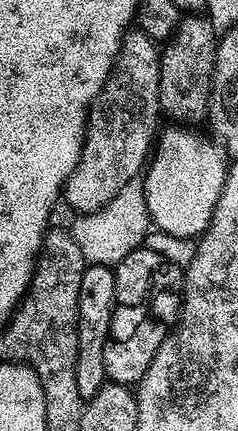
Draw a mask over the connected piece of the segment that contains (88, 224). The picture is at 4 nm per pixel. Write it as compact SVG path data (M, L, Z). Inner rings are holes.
M133 182L120 191L108 206L97 211L83 213L70 225L72 237L77 242L87 265L106 265L113 267L126 256L145 243L148 228L151 227L149 210L145 204L143 189Z

